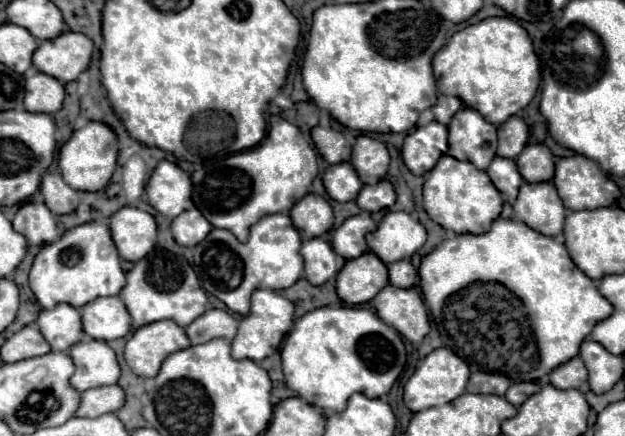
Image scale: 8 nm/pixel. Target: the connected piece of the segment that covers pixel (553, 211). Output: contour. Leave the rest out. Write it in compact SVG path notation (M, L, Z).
M523 182L519 198L513 204L513 216L543 236L557 236L563 230L565 206L551 182Z

